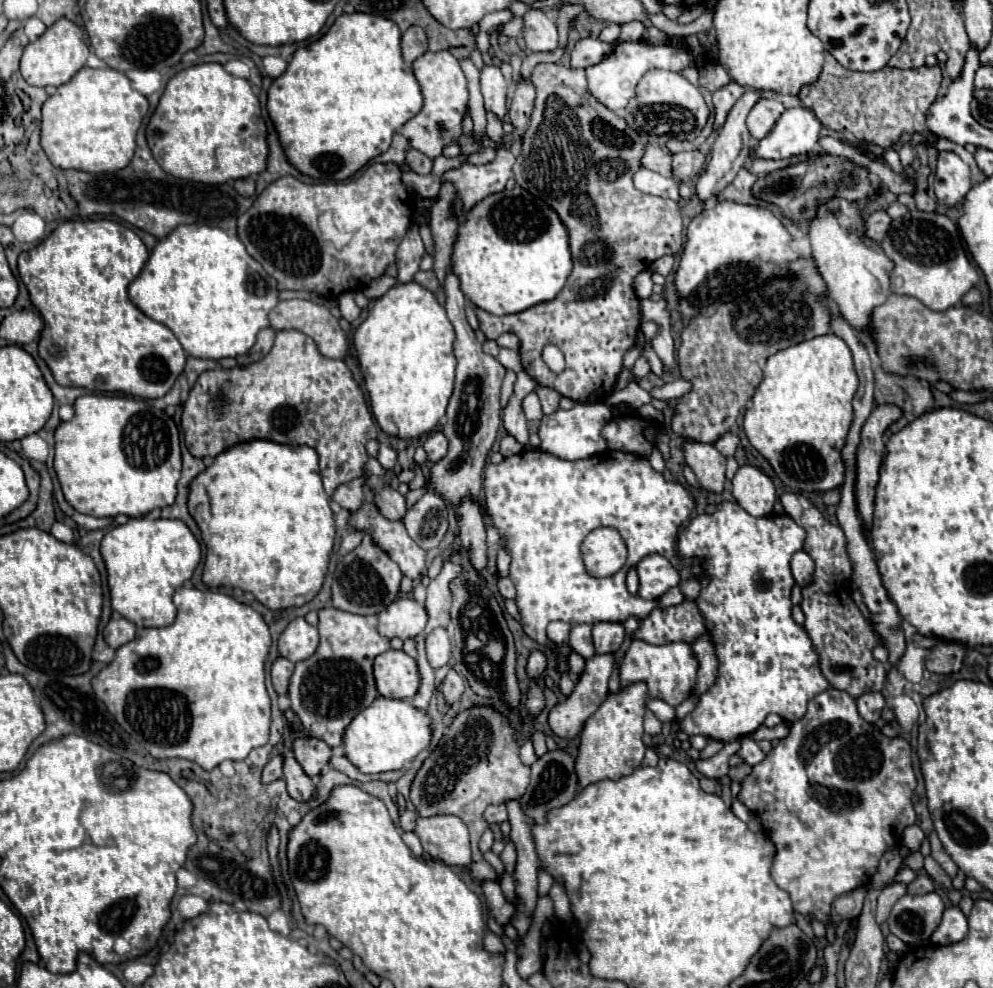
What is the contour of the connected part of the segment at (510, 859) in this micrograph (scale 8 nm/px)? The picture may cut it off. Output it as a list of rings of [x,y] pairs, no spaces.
[[[506,842],[506,848],[504,848],[504,852],[500,854],[500,858],[502,858],[502,862],[504,862],[506,870],[512,874],[512,870],[514,870],[514,864],[516,864],[516,850],[514,850],[512,842]]]

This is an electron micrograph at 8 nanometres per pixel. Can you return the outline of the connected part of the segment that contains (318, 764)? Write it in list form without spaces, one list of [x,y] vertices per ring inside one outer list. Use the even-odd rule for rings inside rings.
[[[298,738],[294,742],[294,756],[308,776],[318,776],[330,762],[330,746],[316,738]]]

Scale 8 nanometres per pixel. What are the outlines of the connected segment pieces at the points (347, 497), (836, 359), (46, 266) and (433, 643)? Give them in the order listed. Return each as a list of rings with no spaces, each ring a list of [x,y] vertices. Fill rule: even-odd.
[[[364,474],[360,478],[352,480],[352,482],[346,482],[346,484],[338,486],[334,490],[334,496],[332,498],[342,508],[346,508],[350,512],[358,512],[362,508],[362,504],[364,504],[364,486],[366,486],[366,480],[368,480],[368,476]]]
[[[836,334],[816,336],[772,354],[764,366],[764,380],[756,388],[752,408],[744,414],[744,432],[750,444],[770,462],[776,476],[800,492],[820,492],[838,488],[846,476],[842,448],[854,420],[852,398],[858,390],[858,376],[850,348]]]
[[[66,220],[44,242],[20,254],[18,274],[44,320],[38,342],[40,356],[60,386],[82,386],[92,392],[124,392],[152,400],[162,398],[182,374],[186,352],[174,332],[148,318],[128,296],[130,284],[140,276],[148,258],[150,254],[136,232],[114,220]],[[52,346],[60,350],[60,358],[50,354]]]
[[[434,628],[426,636],[426,658],[434,670],[442,668],[450,660],[450,636],[446,628]]]

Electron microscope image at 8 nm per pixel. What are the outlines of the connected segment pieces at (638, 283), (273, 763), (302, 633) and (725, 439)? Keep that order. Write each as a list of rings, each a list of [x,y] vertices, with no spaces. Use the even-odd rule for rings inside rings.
[[[644,270],[634,279],[634,289],[640,299],[647,299],[653,294],[652,272]]]
[[[274,756],[274,758],[266,764],[266,768],[262,770],[262,780],[264,780],[264,782],[272,782],[272,780],[282,778],[282,774],[284,774],[284,758],[282,758],[282,756]]]
[[[296,618],[280,634],[278,652],[290,662],[300,662],[310,658],[318,648],[318,630],[310,626],[304,618]]]
[[[726,432],[724,436],[720,436],[720,438],[716,440],[716,444],[714,444],[714,446],[718,448],[718,452],[720,452],[722,456],[730,458],[730,456],[734,456],[734,454],[736,454],[738,444],[740,444],[740,438],[738,438],[736,434],[732,434],[732,432]]]

